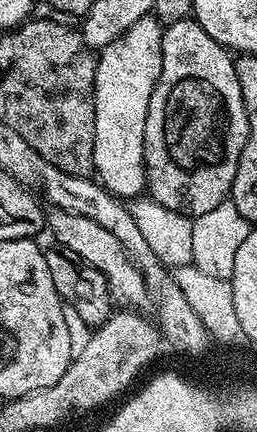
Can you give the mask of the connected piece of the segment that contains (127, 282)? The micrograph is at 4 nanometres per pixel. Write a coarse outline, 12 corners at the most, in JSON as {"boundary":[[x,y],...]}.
{"boundary":[[60,208],[45,224],[58,247],[105,274],[116,305],[148,307],[141,270],[91,218]]}

